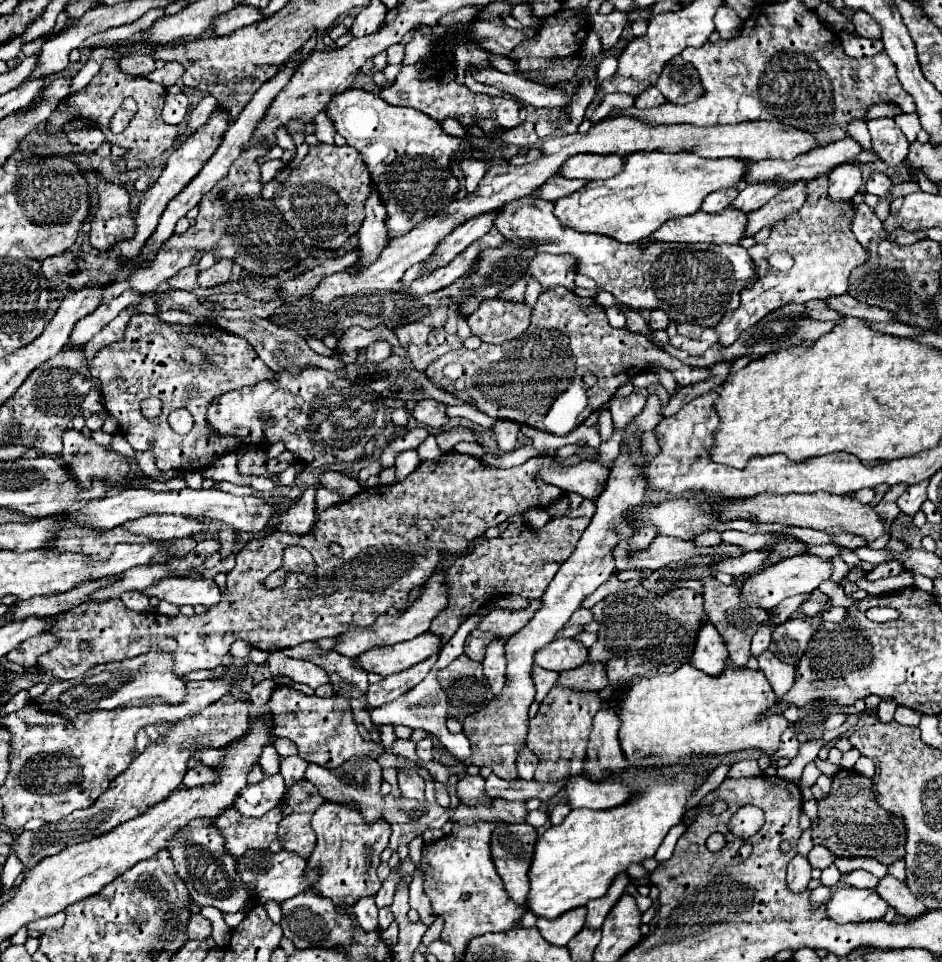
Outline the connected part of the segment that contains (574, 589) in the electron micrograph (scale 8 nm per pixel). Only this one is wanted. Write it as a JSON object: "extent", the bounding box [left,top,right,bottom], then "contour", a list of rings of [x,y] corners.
{"extent":[461,433,647,765],"contour":[[[625,433],[621,455],[615,459],[611,475],[607,479],[607,489],[597,499],[597,511],[585,529],[583,537],[577,543],[575,553],[561,565],[559,573],[549,583],[543,599],[543,607],[533,615],[533,619],[511,637],[511,641],[505,643],[505,657],[507,657],[507,681],[505,689],[499,699],[493,699],[487,707],[481,711],[465,717],[463,721],[463,733],[469,737],[473,753],[467,761],[461,761],[463,765],[493,765],[493,763],[515,763],[519,745],[527,741],[527,711],[535,697],[535,685],[531,677],[531,669],[535,665],[535,653],[543,647],[555,641],[557,633],[563,629],[563,625],[571,619],[571,615],[581,609],[581,603],[615,573],[615,561],[613,561],[613,547],[617,545],[615,535],[611,529],[619,529],[623,537],[627,537],[629,529],[625,525],[619,525],[625,517],[625,511],[637,507],[643,501],[643,473],[641,467],[647,463],[647,459],[639,453],[639,437],[633,437]]]}

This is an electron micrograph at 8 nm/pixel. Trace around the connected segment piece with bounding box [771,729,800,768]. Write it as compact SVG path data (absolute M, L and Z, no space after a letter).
M788 729L781 736L781 741L779 745L779 749L775 754L775 757L771 759L771 763L775 768L778 768L777 761L781 757L788 757L790 759L794 758L800 748L800 742L795 738L795 732Z

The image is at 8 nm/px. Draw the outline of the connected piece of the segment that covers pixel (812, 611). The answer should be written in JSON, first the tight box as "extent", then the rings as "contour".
{"extent":[799,589,829,619],"contour":[[[815,589],[815,591],[811,591],[811,593],[807,595],[807,601],[801,603],[799,611],[809,619],[809,617],[821,615],[821,611],[823,611],[825,607],[829,607],[829,595],[825,595],[825,593],[821,593],[819,589]]]}

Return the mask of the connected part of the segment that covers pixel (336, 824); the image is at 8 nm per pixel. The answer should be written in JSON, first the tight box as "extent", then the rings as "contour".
{"extent":[309,801,391,905],"contour":[[[323,801],[311,819],[311,827],[317,833],[317,845],[309,857],[309,865],[321,871],[319,881],[313,885],[315,891],[329,897],[335,905],[353,905],[359,897],[375,895],[381,887],[381,881],[377,879],[379,855],[389,843],[391,825],[383,819],[373,825],[365,825],[357,805]]]}

